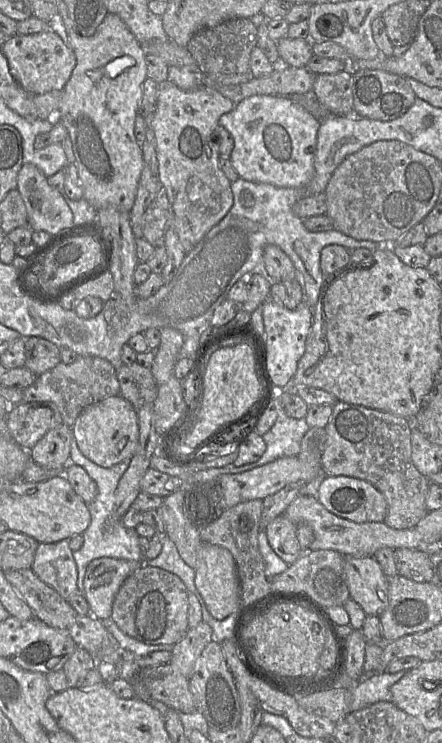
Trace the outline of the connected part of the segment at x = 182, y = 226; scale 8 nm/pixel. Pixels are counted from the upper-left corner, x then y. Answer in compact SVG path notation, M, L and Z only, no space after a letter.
M168 80L160 86L152 121L156 137L158 179L166 189L171 206L169 227L173 227L176 231L185 254L190 252L227 215L233 205L231 182L219 166L217 136L220 117L229 113L234 106L230 99L210 87L182 90Z

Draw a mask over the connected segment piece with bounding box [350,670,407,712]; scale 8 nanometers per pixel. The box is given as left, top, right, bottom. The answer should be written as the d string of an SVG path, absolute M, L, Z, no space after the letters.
M407 670L396 673L380 673L373 676L365 676L352 687L350 712L354 712L380 701L392 702L391 687L397 683Z

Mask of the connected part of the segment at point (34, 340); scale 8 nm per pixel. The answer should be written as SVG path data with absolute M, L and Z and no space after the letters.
M38 336L25 337L25 366L37 376L60 362L60 348Z

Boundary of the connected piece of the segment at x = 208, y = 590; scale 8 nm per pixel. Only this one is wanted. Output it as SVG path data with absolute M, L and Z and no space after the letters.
M202 542L198 549L195 569L195 586L202 596L209 613L217 620L236 614L240 608L240 583L236 562L229 550Z

